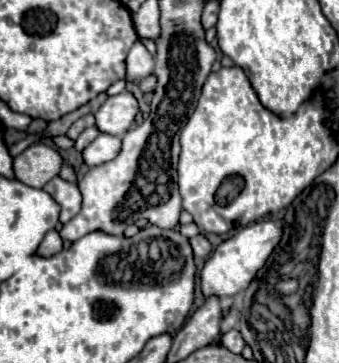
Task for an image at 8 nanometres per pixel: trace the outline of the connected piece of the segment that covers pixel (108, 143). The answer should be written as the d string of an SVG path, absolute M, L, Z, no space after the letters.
M100 134L92 144L88 144L84 148L82 158L84 158L84 164L88 168L92 168L92 166L98 166L98 164L104 164L104 162L116 158L118 150L120 150L120 138L118 136Z

